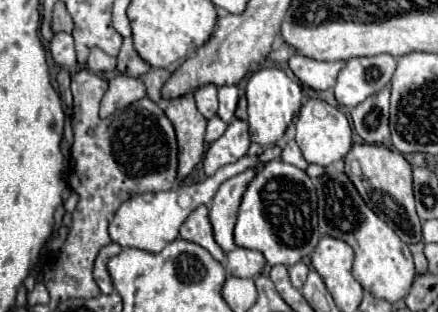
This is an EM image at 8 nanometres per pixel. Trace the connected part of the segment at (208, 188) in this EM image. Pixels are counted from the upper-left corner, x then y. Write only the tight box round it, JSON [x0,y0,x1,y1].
[109,147,281,253]

